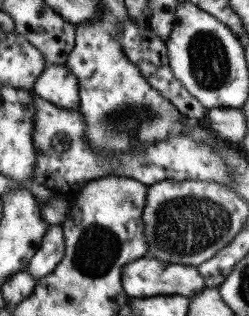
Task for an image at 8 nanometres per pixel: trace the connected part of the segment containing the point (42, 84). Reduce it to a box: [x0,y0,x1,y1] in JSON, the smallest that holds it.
[33,65,79,109]

